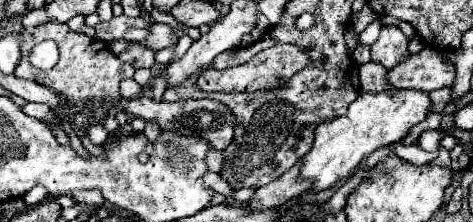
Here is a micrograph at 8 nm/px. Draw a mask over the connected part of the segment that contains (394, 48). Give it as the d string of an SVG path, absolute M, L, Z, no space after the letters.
M383 26L377 42L371 46L371 60L385 68L393 68L409 56L407 42L407 36L397 26Z

